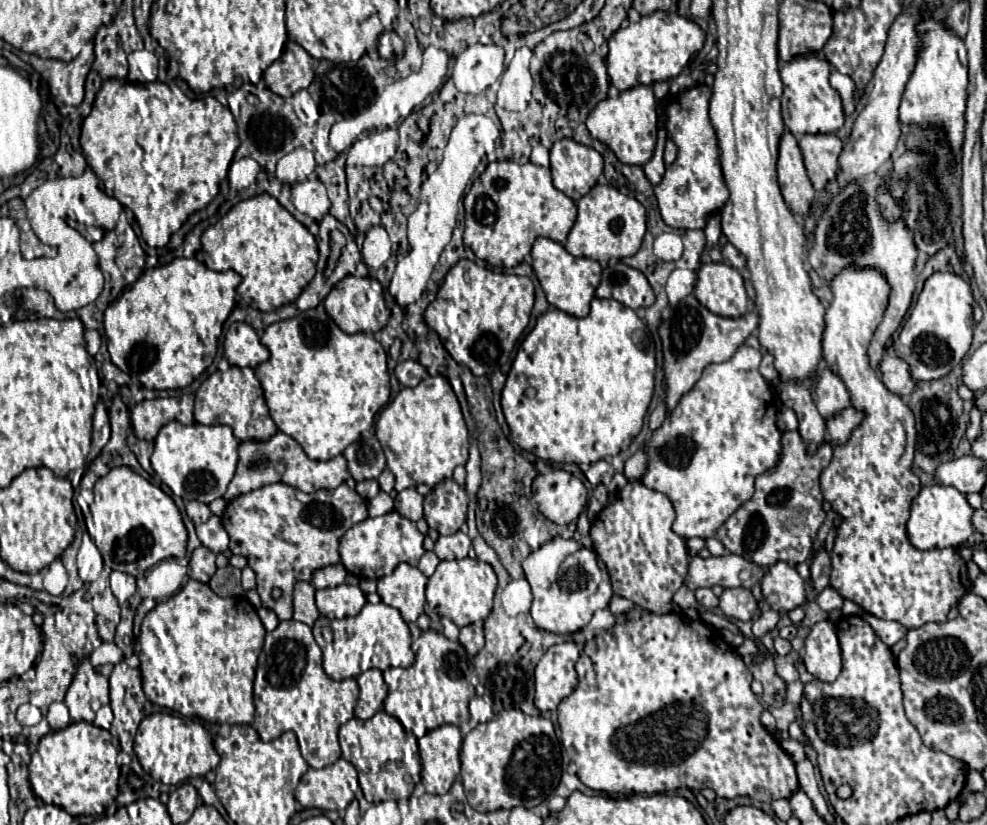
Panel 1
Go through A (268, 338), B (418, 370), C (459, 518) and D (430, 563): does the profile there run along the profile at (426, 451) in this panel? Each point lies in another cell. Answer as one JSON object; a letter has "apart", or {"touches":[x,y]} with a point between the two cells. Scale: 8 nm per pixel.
{"A":{"touches":[378,412]},"B":{"touches":[416,385]},"C":{"touches":[442,480]},"D":"apart"}

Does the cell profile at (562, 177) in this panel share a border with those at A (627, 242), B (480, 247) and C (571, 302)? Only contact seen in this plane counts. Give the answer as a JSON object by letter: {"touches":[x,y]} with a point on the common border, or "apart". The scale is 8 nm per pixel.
{"A":{"touches":[586,193]},"B":{"touches":[557,188]},"C":"apart"}

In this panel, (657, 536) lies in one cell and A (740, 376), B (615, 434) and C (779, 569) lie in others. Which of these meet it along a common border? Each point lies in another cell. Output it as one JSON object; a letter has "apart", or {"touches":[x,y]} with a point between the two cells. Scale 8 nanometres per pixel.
{"A":{"touches":[672,506]},"B":"apart","C":"apart"}

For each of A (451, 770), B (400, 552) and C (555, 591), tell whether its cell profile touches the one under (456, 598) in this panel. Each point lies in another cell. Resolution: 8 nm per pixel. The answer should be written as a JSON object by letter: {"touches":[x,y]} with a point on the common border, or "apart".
{"A":"apart","B":"apart","C":"apart"}

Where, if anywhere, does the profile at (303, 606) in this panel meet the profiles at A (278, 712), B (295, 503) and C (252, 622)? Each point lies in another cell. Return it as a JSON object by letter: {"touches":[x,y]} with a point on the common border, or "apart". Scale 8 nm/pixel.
{"A":{"touches":[302,622]},"B":{"touches":[292,594]},"C":"apart"}

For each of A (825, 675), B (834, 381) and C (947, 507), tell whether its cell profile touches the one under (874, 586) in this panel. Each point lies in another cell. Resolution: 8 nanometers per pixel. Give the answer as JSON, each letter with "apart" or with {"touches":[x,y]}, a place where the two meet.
{"A":"apart","B":{"touches":[842,380]},"C":{"touches":[907,532]}}

